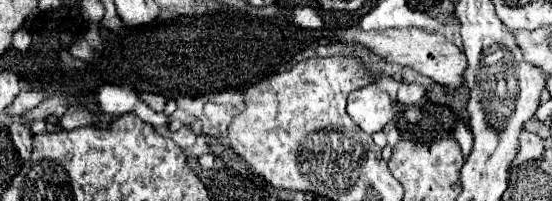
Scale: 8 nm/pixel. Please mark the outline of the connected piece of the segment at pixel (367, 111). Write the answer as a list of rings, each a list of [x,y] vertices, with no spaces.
[[[376,85],[356,89],[348,97],[348,115],[368,135],[382,131],[386,123],[394,119],[394,115],[402,115],[406,123],[418,123],[420,113],[420,107],[408,107],[406,111],[402,111],[398,101],[394,101],[386,91]]]

